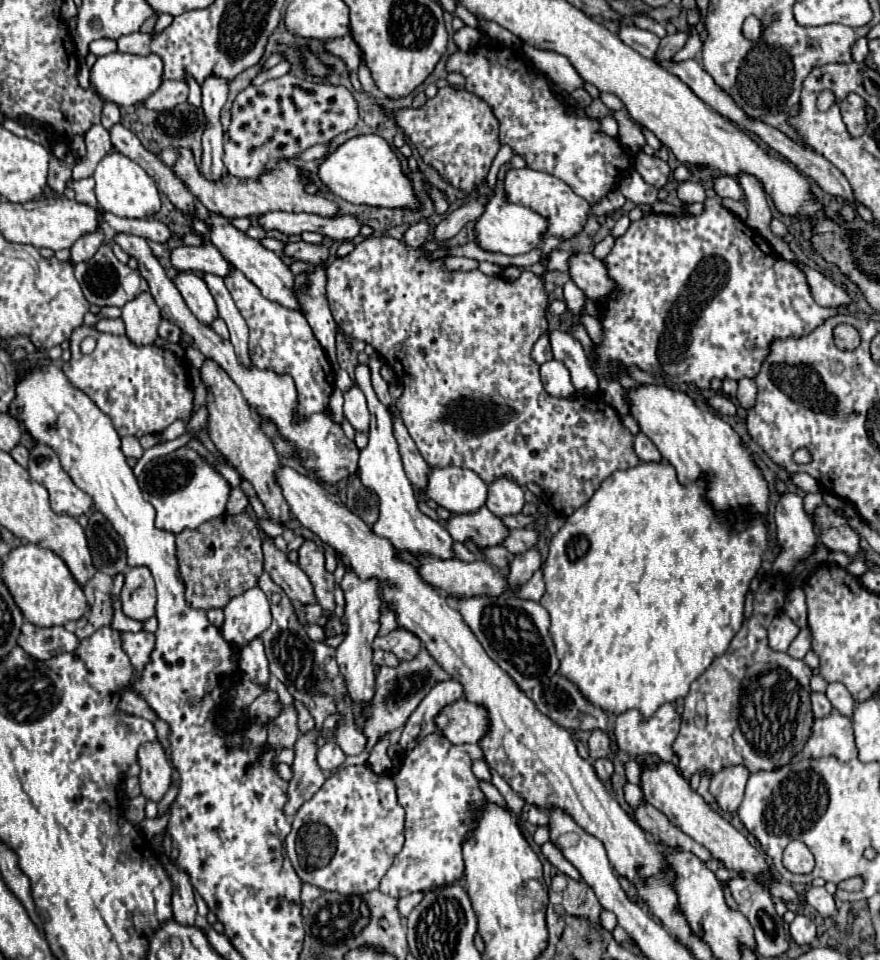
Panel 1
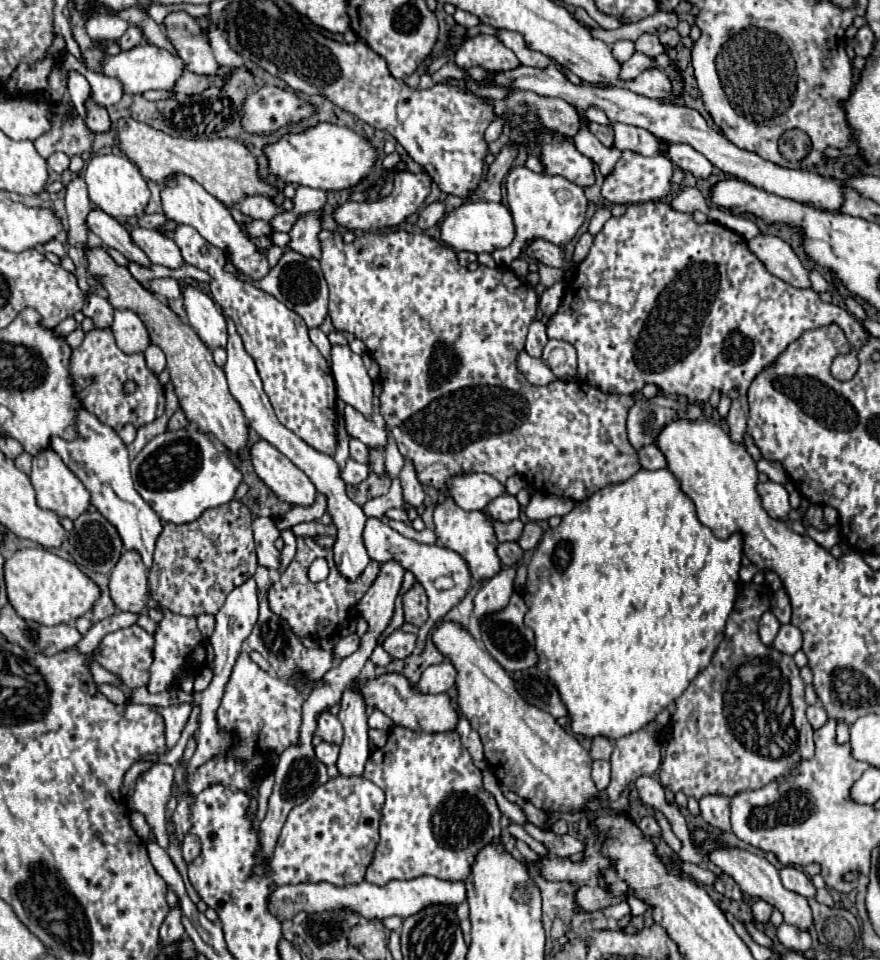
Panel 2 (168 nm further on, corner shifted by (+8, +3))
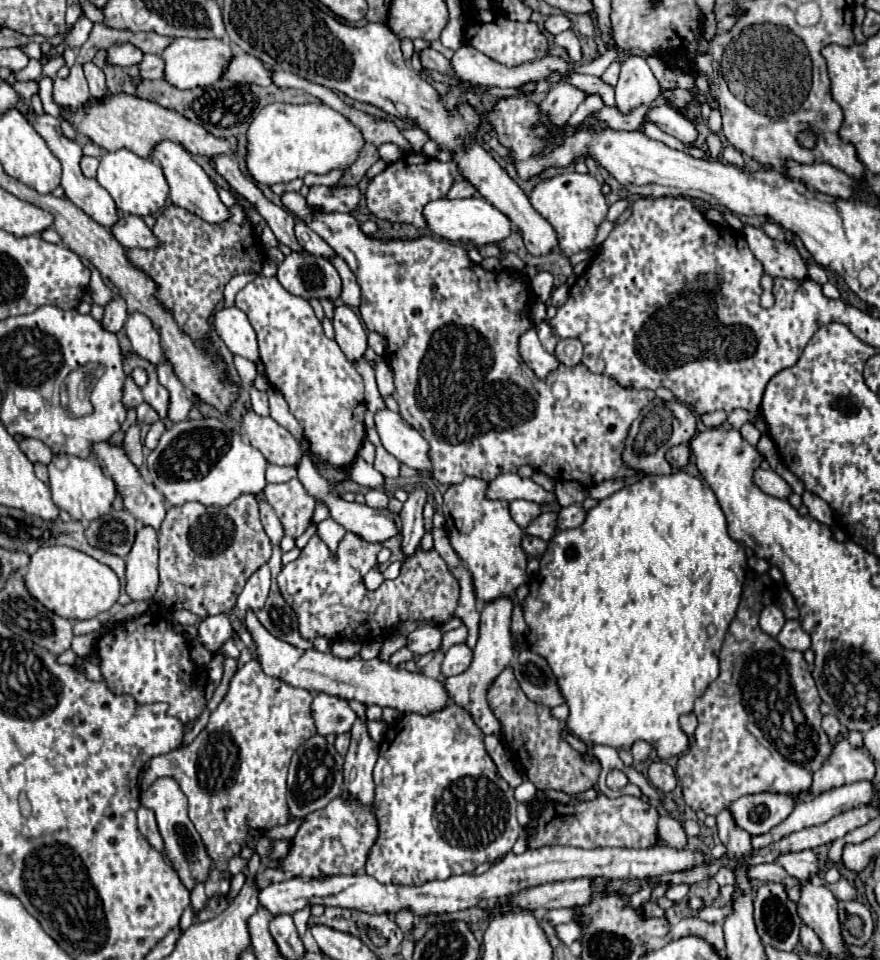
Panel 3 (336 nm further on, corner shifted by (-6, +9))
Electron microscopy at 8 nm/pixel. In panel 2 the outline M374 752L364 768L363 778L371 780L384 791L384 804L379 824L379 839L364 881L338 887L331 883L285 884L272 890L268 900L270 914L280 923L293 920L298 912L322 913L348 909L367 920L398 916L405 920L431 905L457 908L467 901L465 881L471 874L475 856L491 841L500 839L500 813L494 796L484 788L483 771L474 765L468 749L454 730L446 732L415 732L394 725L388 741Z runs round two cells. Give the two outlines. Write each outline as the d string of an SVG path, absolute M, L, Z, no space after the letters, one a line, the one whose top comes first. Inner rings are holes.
M394 725L385 745L369 756L364 774L361 774L379 786L385 796L378 844L366 869L364 881L375 886L383 886L390 880L412 880L419 876L466 881L478 852L491 841L501 838L500 819L503 815L494 796L484 788L483 771L474 765L456 729L429 733Z
M419 876L412 880L390 880L390 883L383 884L383 886L375 886L366 881L359 884L345 884L341 887L331 883L285 884L272 890L267 907L270 914L280 923L285 920L293 920L298 912L322 913L334 909L348 909L363 919L381 921L393 916L405 920L431 905L445 905L455 909L466 901L465 881Z

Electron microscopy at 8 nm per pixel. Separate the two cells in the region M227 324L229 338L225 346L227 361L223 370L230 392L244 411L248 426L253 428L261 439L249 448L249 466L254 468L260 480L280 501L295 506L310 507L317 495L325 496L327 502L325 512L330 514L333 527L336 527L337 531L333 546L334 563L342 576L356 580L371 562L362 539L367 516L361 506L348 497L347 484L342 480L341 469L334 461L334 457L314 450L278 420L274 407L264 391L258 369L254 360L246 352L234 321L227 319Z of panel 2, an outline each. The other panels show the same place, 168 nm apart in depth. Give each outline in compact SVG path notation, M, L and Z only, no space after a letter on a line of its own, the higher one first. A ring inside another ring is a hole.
M227 319L228 324L228 343L225 346L227 352L227 361L223 366L228 386L234 399L239 402L244 416L248 422L248 426L253 428L260 436L260 439L267 440L275 446L283 456L290 459L297 468L302 470L314 487L316 487L317 495L324 495L327 502L326 511L331 516L333 527L336 527L336 542L333 546L333 560L338 567L338 571L345 576L346 579L356 580L366 569L371 558L367 554L367 550L363 543L362 534L366 525L367 516L346 493L347 484L341 477L341 469L333 456L328 456L314 450L312 446L306 444L304 440L296 436L292 430L281 424L275 414L274 407L264 391L262 379L260 378L258 369L254 360L246 352L242 339L237 332L234 321Z
M267 440L251 445L248 462L280 501L310 507L316 499L316 487L308 476Z

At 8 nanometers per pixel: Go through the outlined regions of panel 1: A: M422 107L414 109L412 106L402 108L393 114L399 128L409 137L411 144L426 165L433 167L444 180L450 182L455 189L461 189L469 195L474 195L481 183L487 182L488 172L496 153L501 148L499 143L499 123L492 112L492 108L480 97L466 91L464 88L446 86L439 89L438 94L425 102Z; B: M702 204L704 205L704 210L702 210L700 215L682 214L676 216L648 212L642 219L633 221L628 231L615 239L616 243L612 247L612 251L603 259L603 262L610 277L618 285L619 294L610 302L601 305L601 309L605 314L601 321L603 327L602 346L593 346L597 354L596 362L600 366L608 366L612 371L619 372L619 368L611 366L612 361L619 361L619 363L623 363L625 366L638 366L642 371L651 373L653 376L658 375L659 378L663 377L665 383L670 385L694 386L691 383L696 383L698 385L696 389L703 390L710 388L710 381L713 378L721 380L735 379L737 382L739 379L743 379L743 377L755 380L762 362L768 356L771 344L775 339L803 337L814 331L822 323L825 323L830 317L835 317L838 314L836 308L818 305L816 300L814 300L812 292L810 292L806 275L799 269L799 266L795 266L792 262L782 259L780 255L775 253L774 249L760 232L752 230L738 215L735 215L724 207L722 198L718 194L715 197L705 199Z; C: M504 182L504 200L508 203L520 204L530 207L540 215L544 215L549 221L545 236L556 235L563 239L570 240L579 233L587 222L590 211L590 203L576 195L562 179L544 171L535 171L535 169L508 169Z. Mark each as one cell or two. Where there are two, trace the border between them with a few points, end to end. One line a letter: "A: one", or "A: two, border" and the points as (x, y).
A: one
B: one
C: one

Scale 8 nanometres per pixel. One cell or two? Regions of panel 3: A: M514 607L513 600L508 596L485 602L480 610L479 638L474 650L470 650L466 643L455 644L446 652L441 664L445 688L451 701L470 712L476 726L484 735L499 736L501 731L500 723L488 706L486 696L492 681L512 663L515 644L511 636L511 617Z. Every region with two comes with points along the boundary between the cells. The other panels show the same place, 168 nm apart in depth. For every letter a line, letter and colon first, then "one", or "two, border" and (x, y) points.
A: two, border (473, 650), (469, 666), (462, 673), (452, 675), (444, 680)

